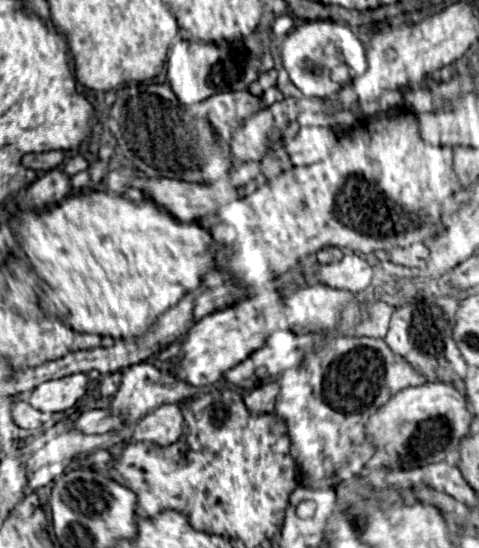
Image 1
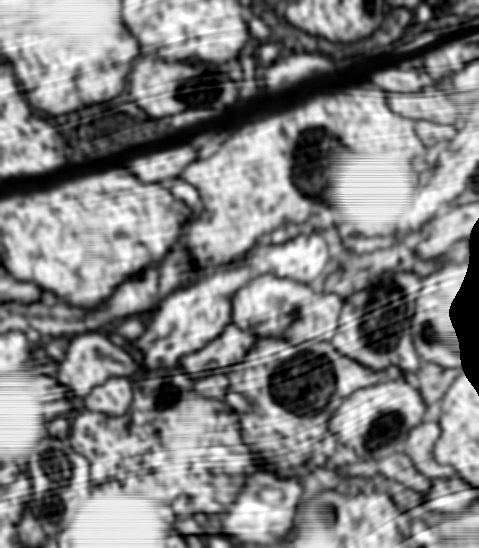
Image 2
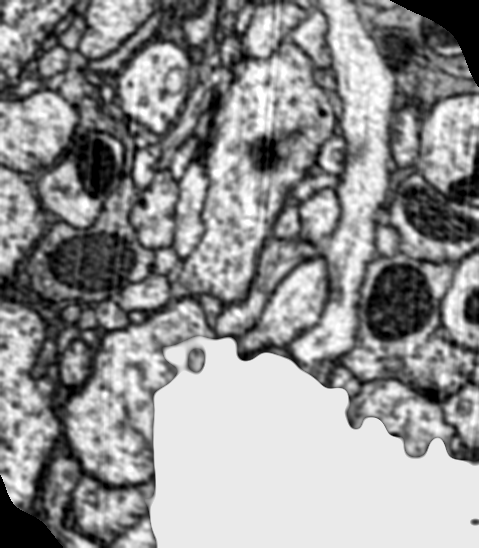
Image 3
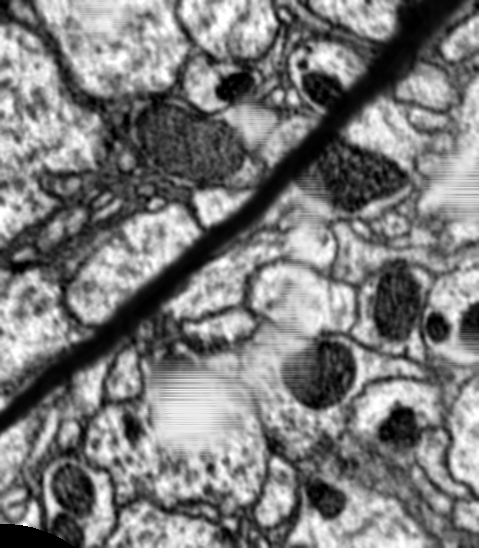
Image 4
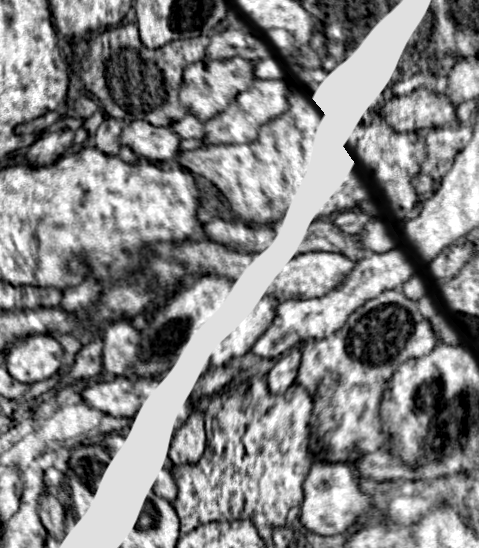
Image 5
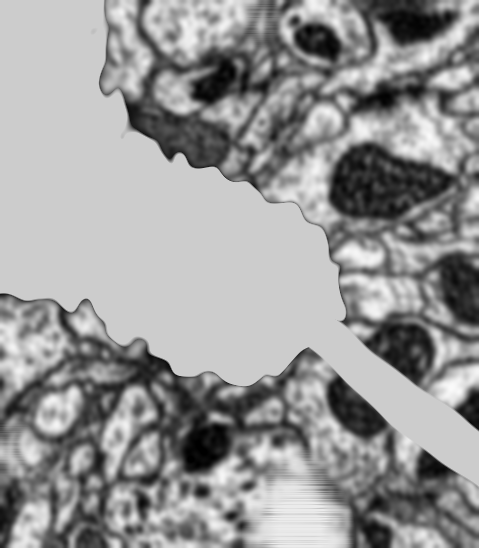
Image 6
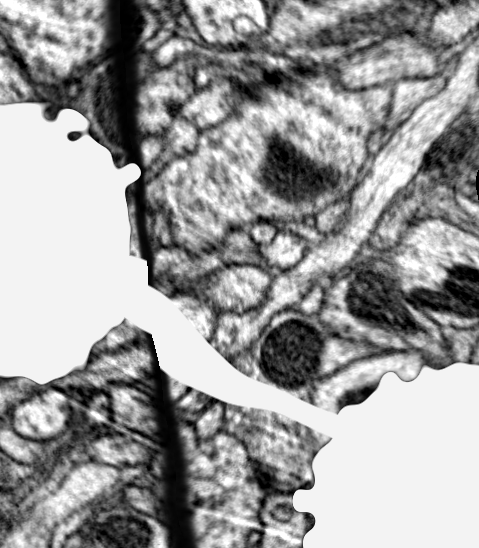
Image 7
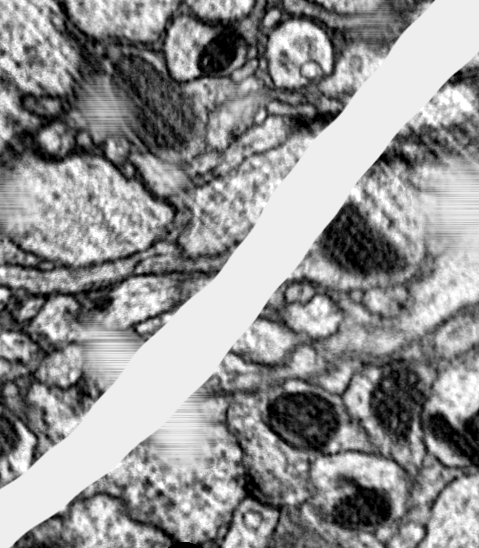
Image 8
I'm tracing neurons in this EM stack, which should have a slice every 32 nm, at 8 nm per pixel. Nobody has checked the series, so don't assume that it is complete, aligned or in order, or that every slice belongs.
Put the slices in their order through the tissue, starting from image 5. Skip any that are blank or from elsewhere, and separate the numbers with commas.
5, 3, 7, 8, 1, 2, 6, 4

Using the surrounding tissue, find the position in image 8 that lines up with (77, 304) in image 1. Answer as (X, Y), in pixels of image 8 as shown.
(38, 230)

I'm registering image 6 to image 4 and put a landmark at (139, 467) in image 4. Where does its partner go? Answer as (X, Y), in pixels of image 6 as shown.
(147, 535)

